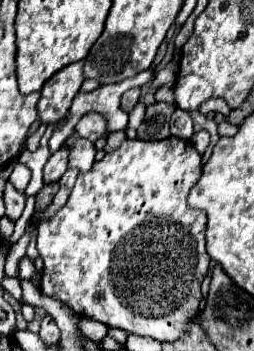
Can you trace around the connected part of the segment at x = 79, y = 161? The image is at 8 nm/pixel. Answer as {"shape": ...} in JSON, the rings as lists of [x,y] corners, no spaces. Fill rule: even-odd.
{"shape":[[[71,134],[67,138],[67,146],[71,150],[69,168],[77,168],[79,172],[89,172],[89,168],[93,168],[93,162],[95,162],[93,142],[89,142],[77,134]]]}

